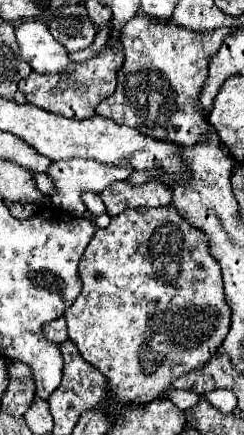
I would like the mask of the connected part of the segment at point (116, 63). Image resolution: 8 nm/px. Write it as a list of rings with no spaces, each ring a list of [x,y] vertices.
[[[110,39],[96,57],[92,57],[84,63],[68,65],[68,73],[42,75],[42,73],[32,71],[28,75],[28,79],[20,81],[20,89],[26,95],[26,101],[36,107],[48,109],[48,111],[52,111],[56,115],[64,115],[64,117],[88,119],[88,117],[96,115],[96,105],[116,91],[116,73],[122,67],[122,61],[124,61],[122,43],[116,39]]]

